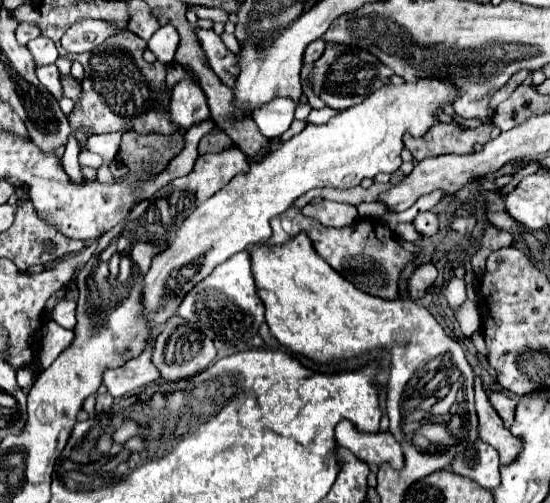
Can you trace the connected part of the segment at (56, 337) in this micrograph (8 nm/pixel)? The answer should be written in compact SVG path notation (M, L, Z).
M49 320L43 326L43 338L39 344L39 352L37 352L37 360L41 364L41 370L49 368L51 362L63 352L63 348L67 348L67 344L71 342L73 330L65 330L59 328L59 324L55 324L53 320Z

